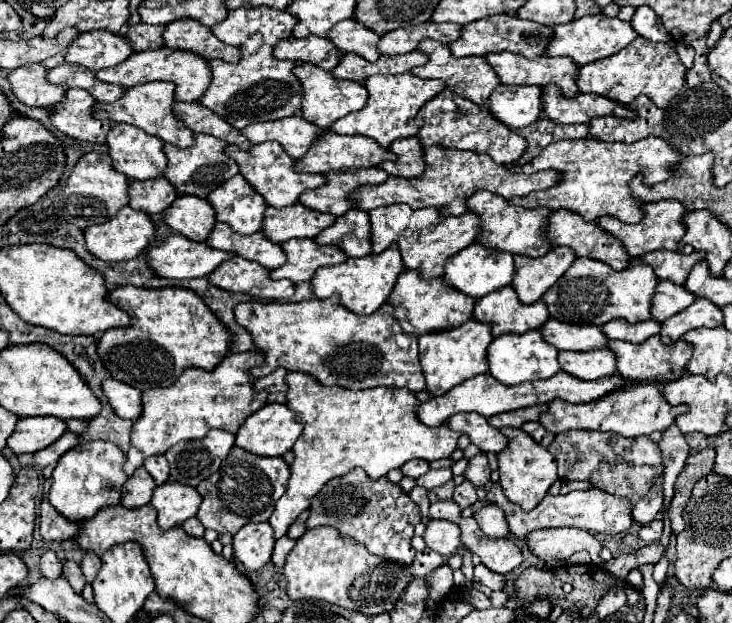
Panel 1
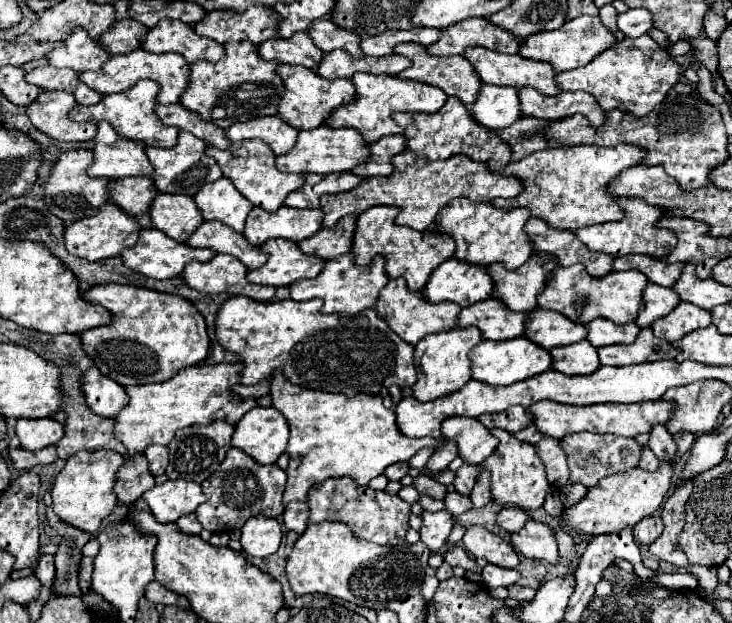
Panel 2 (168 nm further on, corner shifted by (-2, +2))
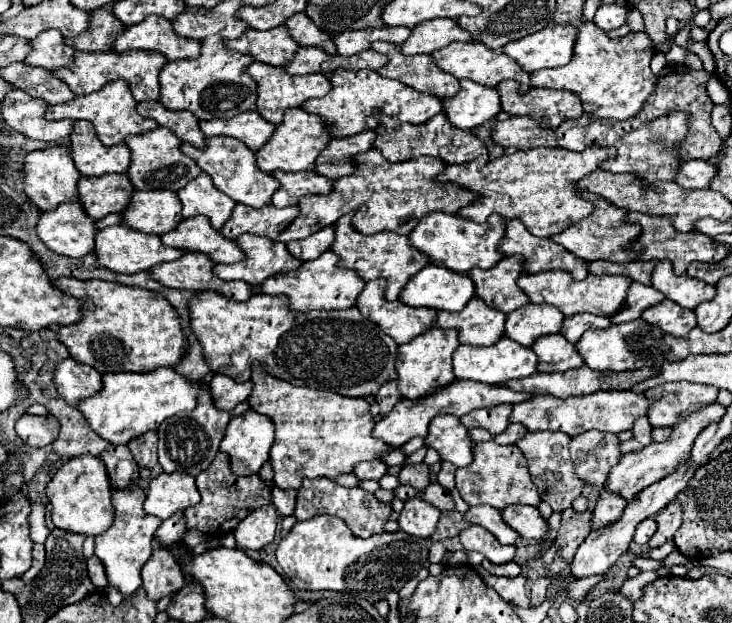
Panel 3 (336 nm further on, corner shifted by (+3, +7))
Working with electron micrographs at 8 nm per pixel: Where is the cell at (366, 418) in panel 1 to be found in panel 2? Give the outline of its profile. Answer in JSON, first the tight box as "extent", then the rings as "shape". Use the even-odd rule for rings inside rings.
{"extent":[270,370,442,504],"shape":[[[274,370],[270,376],[270,398],[272,398],[272,406],[278,412],[282,412],[290,424],[290,442],[288,442],[288,450],[286,450],[286,454],[290,456],[290,464],[286,470],[288,484],[284,490],[284,504],[288,504],[292,500],[306,500],[312,484],[318,484],[318,482],[322,482],[326,478],[334,478],[334,476],[350,476],[360,486],[366,486],[372,478],[380,476],[386,466],[390,466],[394,462],[410,460],[424,446],[438,448],[442,444],[440,438],[436,438],[436,440],[434,438],[408,438],[408,436],[398,434],[394,410],[384,408],[382,396],[362,396],[362,394],[342,396],[342,394],[314,392],[314,390],[306,390],[306,388],[298,388],[298,386],[290,384],[282,376],[282,372]]]}

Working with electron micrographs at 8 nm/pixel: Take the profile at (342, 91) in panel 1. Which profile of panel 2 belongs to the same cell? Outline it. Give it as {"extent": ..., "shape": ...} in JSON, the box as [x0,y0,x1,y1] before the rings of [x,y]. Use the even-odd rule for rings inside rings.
{"extent":[276,64,354,130],"shape":[[[280,64],[276,68],[276,74],[284,82],[284,94],[278,106],[278,116],[296,130],[310,130],[310,128],[316,128],[318,124],[324,124],[326,116],[334,108],[354,100],[354,84],[350,80],[344,80],[344,78],[326,80],[326,78],[320,78],[310,68],[298,68],[298,66],[286,66],[286,64]]]}

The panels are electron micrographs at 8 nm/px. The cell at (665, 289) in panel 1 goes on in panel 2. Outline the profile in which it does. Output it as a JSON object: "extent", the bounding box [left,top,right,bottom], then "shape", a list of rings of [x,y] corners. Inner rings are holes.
{"extent":[636,284,678,328],"shape":[[[648,284],[642,294],[640,312],[636,318],[638,328],[650,326],[656,318],[662,318],[664,314],[670,314],[674,306],[678,306],[678,294],[672,288],[662,288],[656,284]]]}

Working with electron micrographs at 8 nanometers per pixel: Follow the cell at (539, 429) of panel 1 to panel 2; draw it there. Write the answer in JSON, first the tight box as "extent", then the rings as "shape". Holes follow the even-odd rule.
{"extent":[514,424,544,444],"shape":[[[530,424],[530,426],[526,426],[524,430],[520,430],[520,432],[516,432],[514,434],[520,442],[528,442],[528,444],[536,444],[540,438],[544,438],[544,434],[540,434],[540,432],[536,432],[536,428],[534,428],[534,424]]]}

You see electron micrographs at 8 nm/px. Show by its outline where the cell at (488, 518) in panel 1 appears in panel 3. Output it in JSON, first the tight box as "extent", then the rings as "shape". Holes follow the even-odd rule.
{"extent":[501,505,551,541],"shape":[[[529,505],[507,507],[505,511],[501,511],[501,517],[505,519],[507,525],[511,525],[525,539],[543,541],[549,537],[549,531],[551,531],[549,523],[539,513],[537,507],[529,507]]]}

